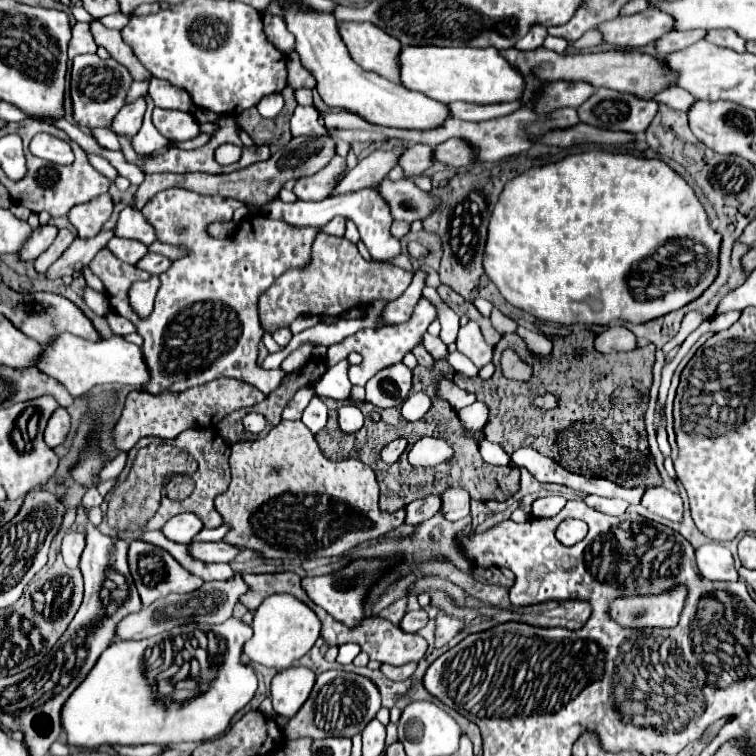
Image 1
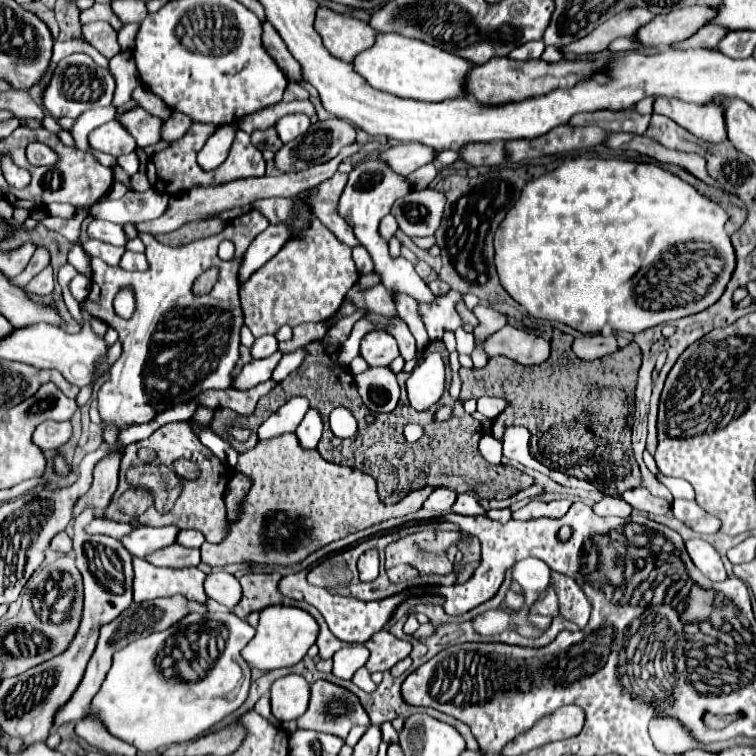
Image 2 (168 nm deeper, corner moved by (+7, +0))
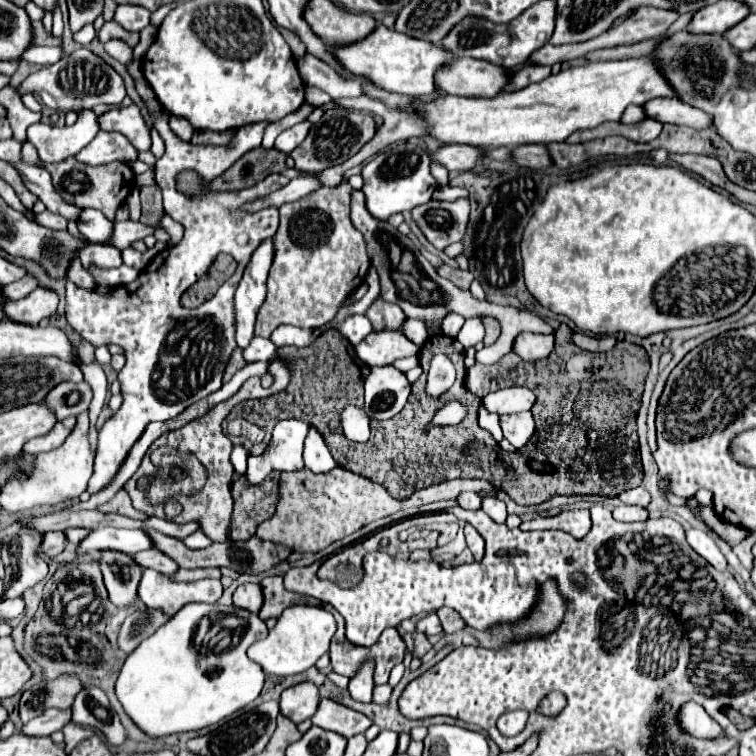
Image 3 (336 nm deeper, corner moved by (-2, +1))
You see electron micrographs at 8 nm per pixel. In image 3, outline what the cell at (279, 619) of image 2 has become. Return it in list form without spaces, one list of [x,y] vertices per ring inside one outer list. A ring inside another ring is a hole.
[[[289,606],[279,618],[267,638],[255,642],[249,648],[249,658],[255,660],[267,674],[291,676],[311,668],[327,650],[331,636],[335,634],[335,618],[315,606]]]

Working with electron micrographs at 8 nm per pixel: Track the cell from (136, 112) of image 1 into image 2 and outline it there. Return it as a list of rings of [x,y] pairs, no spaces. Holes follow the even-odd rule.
[[[110,121],[98,127],[96,131],[92,131],[92,135],[88,135],[88,143],[94,151],[102,151],[114,157],[132,153],[136,149],[134,139],[128,135],[128,131],[118,121]]]

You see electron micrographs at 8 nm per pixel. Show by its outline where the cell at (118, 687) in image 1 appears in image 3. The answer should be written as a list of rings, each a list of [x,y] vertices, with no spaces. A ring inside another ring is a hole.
[[[191,603],[185,605],[165,626],[161,626],[153,636],[149,636],[145,642],[141,642],[125,660],[115,692],[117,698],[125,710],[125,714],[135,722],[135,726],[147,734],[149,738],[161,738],[169,734],[179,732],[191,732],[201,730],[211,724],[217,724],[219,720],[231,716],[233,712],[245,708],[251,704],[261,688],[265,674],[257,662],[253,662],[247,656],[247,648],[255,642],[267,636],[267,626],[257,614],[251,614],[241,608],[225,608],[225,606],[208,606],[205,603]],[[201,622],[209,622],[209,630],[205,632],[201,640],[201,648],[193,644],[193,636],[197,636]]]

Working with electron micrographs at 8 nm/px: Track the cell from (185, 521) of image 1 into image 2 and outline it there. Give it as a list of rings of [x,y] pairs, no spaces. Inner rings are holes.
[[[138,527],[130,535],[124,535],[120,543],[130,551],[134,557],[146,557],[148,553],[168,547],[176,541],[178,529],[176,527]]]

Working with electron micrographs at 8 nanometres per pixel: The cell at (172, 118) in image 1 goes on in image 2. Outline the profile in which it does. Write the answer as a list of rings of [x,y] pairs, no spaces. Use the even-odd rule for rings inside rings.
[[[134,107],[126,113],[118,113],[116,121],[122,123],[124,129],[128,129],[128,133],[134,137],[138,147],[148,147],[158,143],[160,139],[160,127],[162,127],[162,119],[146,113],[140,107]]]

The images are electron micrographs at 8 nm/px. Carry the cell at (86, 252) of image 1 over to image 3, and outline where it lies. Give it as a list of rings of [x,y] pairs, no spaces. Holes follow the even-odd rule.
[[[39,286],[31,294],[27,294],[21,300],[7,302],[5,314],[11,320],[19,320],[25,324],[39,324],[43,318],[51,316],[57,310],[59,296],[55,290]]]

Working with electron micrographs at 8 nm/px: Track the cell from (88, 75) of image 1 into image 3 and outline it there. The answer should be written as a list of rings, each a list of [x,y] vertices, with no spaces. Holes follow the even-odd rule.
[[[79,48],[69,56],[63,56],[57,64],[45,66],[23,80],[15,88],[19,96],[25,94],[39,94],[43,104],[55,112],[79,112],[83,108],[93,108],[97,104],[119,104],[125,98],[125,84],[123,78],[97,54],[87,48]]]

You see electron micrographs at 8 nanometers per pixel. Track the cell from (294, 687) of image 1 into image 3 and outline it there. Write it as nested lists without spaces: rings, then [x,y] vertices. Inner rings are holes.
[[[299,682],[281,694],[281,714],[295,724],[311,718],[319,706],[319,690],[313,682]]]

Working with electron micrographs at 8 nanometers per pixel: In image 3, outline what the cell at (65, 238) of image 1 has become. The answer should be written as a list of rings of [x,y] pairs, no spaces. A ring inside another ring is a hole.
[[[25,276],[9,286],[3,288],[3,300],[9,302],[9,300],[19,300],[19,298],[25,298],[29,292],[33,292],[35,288],[39,286],[37,278],[35,276]]]

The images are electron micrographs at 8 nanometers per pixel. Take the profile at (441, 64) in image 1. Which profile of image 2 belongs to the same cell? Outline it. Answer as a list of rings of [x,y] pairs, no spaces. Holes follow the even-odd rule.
[[[378,33],[376,43],[368,51],[362,51],[352,65],[354,71],[360,73],[374,89],[420,101],[444,101],[462,97],[464,77],[468,67],[472,67],[472,63],[466,59],[460,59],[448,51],[440,51],[440,47],[396,33]]]

